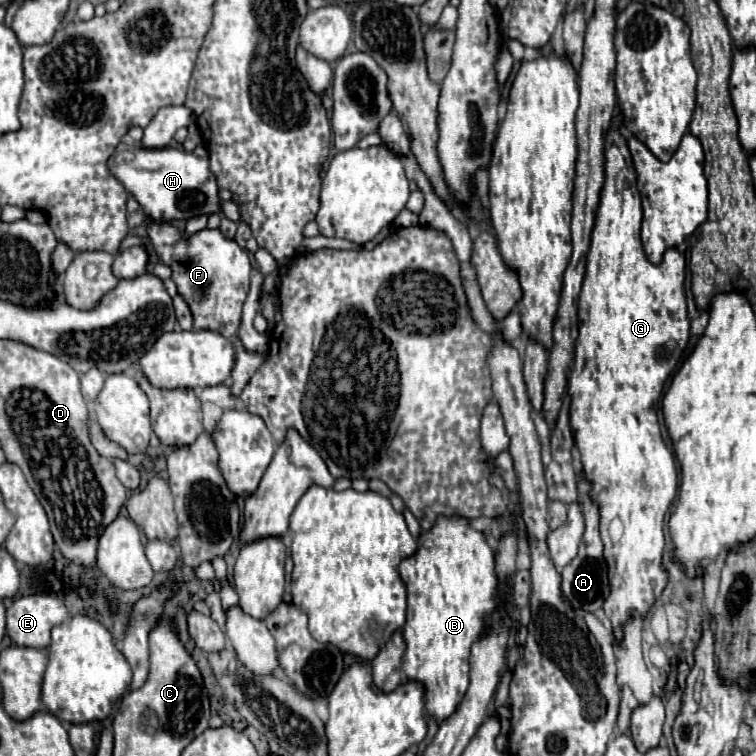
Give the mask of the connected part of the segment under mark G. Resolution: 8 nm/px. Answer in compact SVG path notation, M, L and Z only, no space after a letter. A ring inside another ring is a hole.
M613 123L611 131L607 133L607 149L605 149L605 185L601 191L601 201L599 201L599 211L595 217L595 231L591 235L591 249L587 253L587 273L585 273L585 281L581 287L581 295L579 295L579 337L575 343L575 365L573 371L569 375L569 385L567 391L571 395L571 411L569 411L569 425L573 429L573 439L579 451L579 459L581 459L581 467L583 467L583 475L585 479L591 483L591 501L599 507L599 515L601 515L601 523L599 523L599 531L601 531L601 539L603 539L603 557L607 563L607 577L609 577L609 597L603 605L603 611L607 615L607 619L613 625L613 637L617 643L623 641L623 627L627 625L627 619L631 619L631 615L639 615L641 619L645 619L645 615L649 613L649 609L653 607L653 603L659 599L659 595L663 593L663 589L667 587L667 579L669 573L663 569L663 553L665 553L665 537L663 537L663 517L671 505L671 501L675 498L677 493L677 469L675 469L675 457L673 451L666 445L659 429L659 421L657 421L657 405L659 399L663 395L663 387L665 381L669 379L669 375L677 369L677 363L689 343L689 317L687 317L687 301L685 301L685 276L686 276L686 257L679 252L677 248L671 248L665 255L663 261L659 265L653 265L647 261L645 253L643 253L642 242L640 238L640 230L643 219L643 210L641 205L641 197L635 185L637 177L635 177L635 169L631 165L631 157L629 157L629 149L625 139L619 135L617 131L617 123ZM619 519L623 531L619 535L611 533L611 523Z

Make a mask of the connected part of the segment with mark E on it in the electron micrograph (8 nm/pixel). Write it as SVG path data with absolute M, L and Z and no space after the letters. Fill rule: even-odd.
M27 595L7 609L7 635L15 645L47 649L51 629L69 617L65 605L51 595Z

